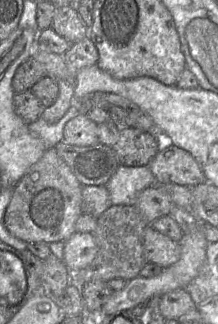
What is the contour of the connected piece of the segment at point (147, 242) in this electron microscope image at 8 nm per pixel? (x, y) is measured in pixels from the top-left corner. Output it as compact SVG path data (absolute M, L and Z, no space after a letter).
M150 225L144 231L144 256L147 262L159 265L162 269L175 264L181 256L181 245L160 233Z

